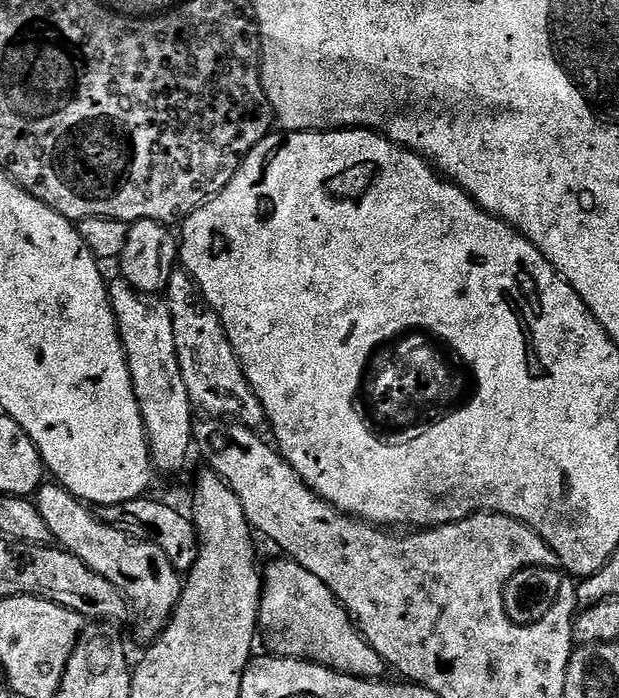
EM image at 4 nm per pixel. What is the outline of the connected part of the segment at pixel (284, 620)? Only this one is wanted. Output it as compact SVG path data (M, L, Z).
M279 558L262 572L264 591L261 593L260 621L261 627L272 632L277 639L277 651L283 657L311 659L324 667L331 667L345 676L359 676L365 680L383 677L386 665L383 658L364 641L364 635L356 629L347 610L338 602L336 595L322 582L322 578L314 578L310 570L306 570L293 560Z

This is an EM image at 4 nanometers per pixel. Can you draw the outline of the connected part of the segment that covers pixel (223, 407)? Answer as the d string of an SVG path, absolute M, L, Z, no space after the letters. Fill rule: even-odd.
M176 270L172 273L166 289L166 303L174 322L174 346L178 346L182 382L186 382L193 409L208 418L234 420L247 428L263 429L266 417L262 402L258 394L254 394L218 314L209 308L196 281L187 272Z

